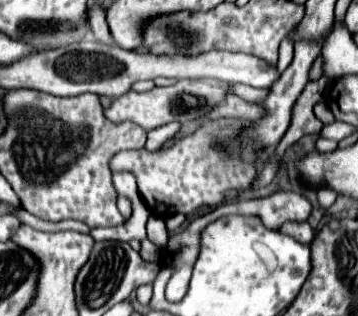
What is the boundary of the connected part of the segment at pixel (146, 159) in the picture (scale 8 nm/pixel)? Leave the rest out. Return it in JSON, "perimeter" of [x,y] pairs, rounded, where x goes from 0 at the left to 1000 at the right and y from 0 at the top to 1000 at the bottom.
{"perimeter":[[[913,92],[885,123],[846,123],[824,136],[824,180],[796,218],[785,269],[763,269],[751,301],[718,320],[718,332],[740,351],[729,377],[696,383],[662,370],[612,370],[595,383],[573,383],[539,421],[494,440],[478,465],[444,484],[416,484],[411,472],[327,484],[310,509],[310,535],[372,541],[383,554],[388,611],[405,649],[427,680],[450,693],[466,693],[489,674],[528,680],[561,649],[606,655],[628,642],[628,617],[640,604],[701,604],[707,579],[723,566],[735,491],[779,459],[813,396],[818,339],[852,269],[863,263],[863,218],[874,193],[897,174],[919,104],[925,92]]]}

